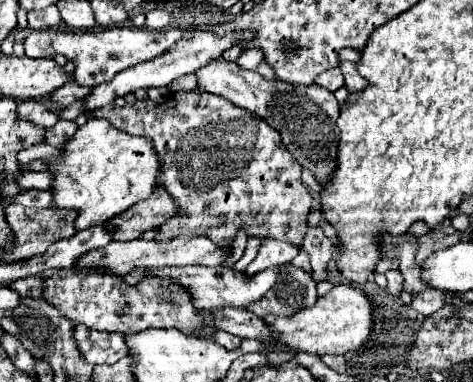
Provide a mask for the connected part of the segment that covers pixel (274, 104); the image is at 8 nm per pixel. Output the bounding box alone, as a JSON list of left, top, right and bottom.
[196,58,338,184]

